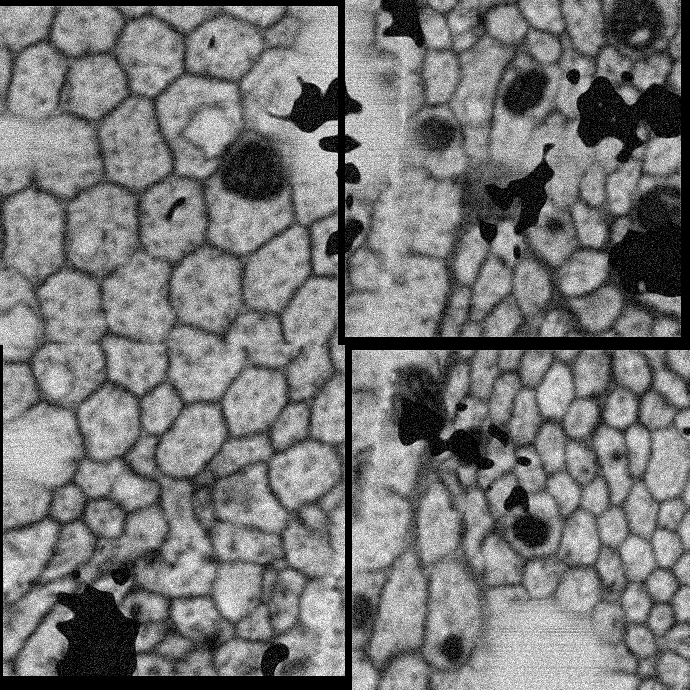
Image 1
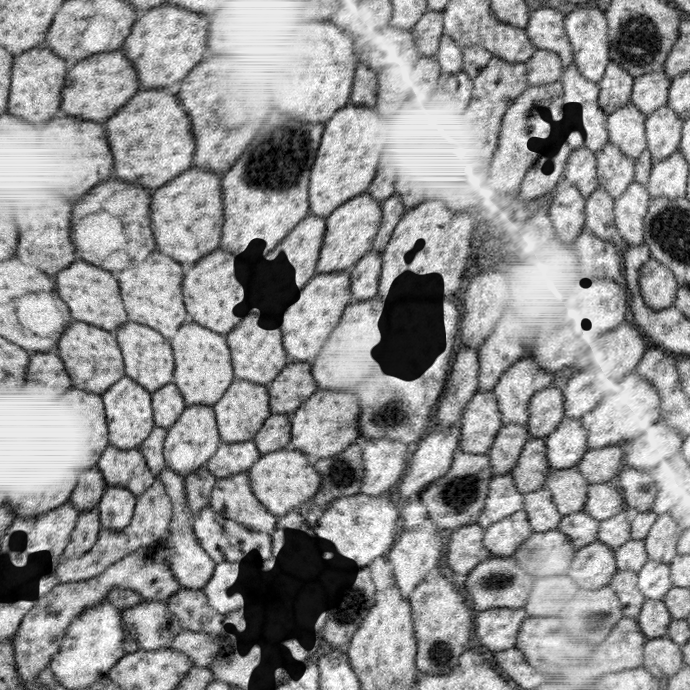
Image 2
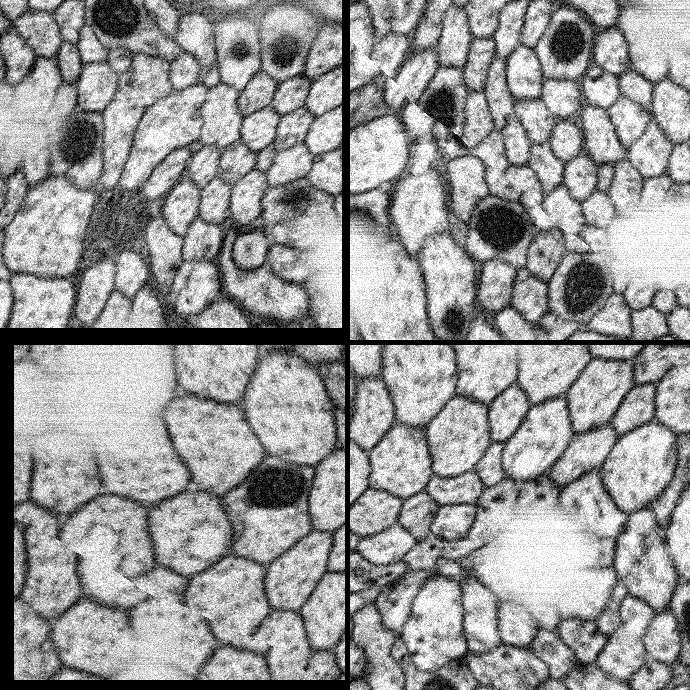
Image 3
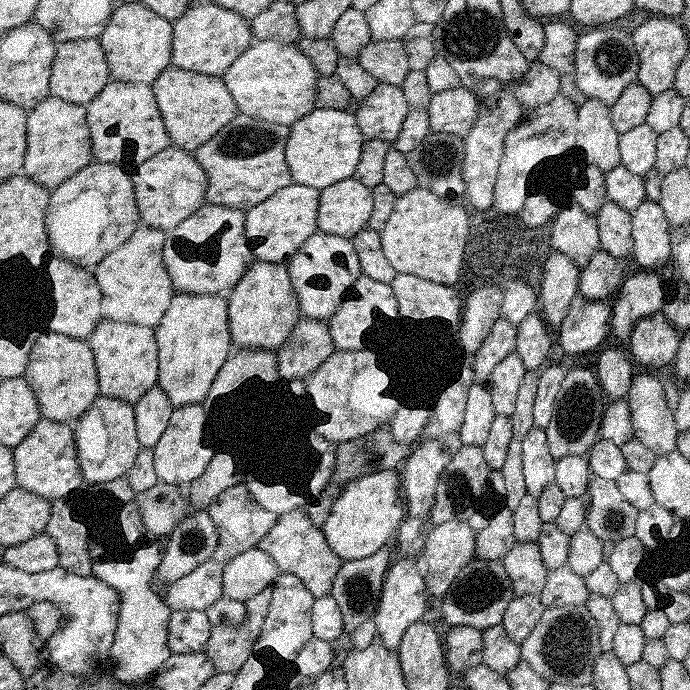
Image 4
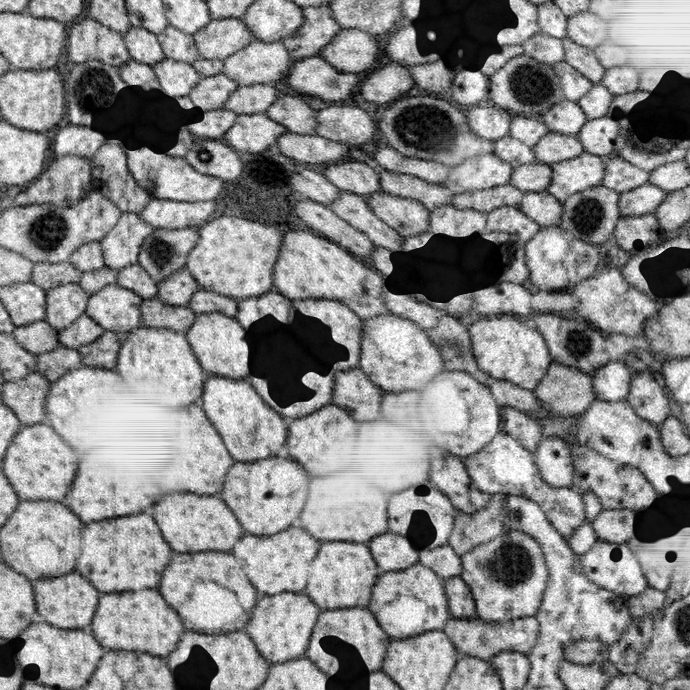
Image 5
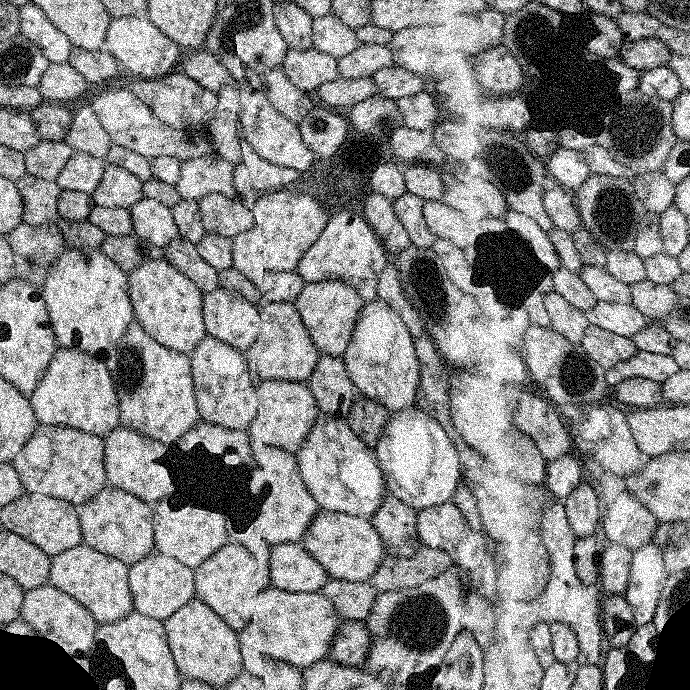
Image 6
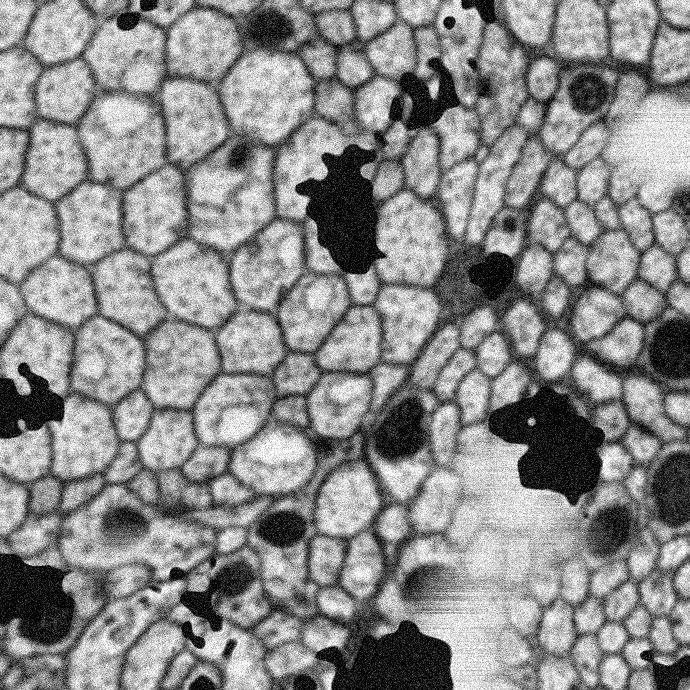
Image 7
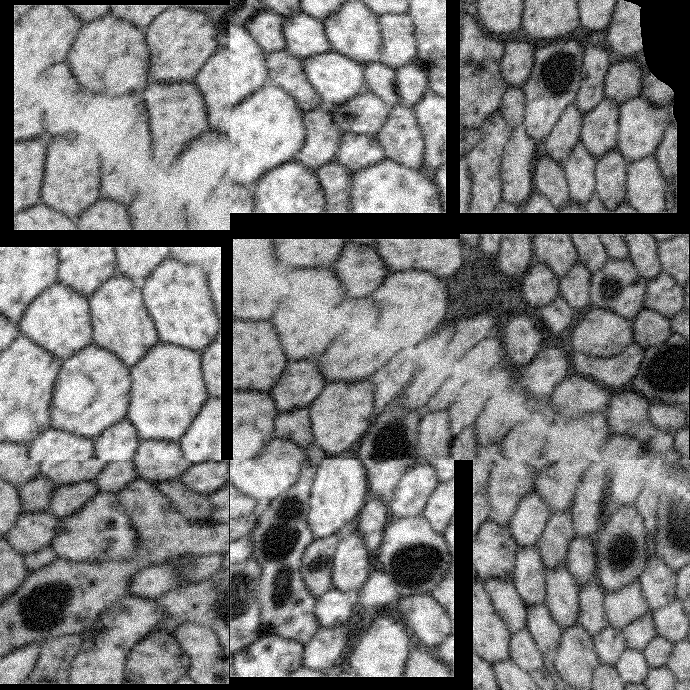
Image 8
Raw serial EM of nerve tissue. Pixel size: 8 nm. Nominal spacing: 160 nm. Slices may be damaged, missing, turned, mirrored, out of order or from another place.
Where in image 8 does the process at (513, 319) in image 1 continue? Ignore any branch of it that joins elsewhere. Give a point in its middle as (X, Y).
(466, 407)

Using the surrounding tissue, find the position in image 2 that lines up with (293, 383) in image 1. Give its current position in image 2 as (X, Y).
(276, 398)

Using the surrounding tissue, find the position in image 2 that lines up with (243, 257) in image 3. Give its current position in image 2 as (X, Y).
(643, 296)

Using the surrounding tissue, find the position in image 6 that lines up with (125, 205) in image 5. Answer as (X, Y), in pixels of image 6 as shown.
(219, 146)

